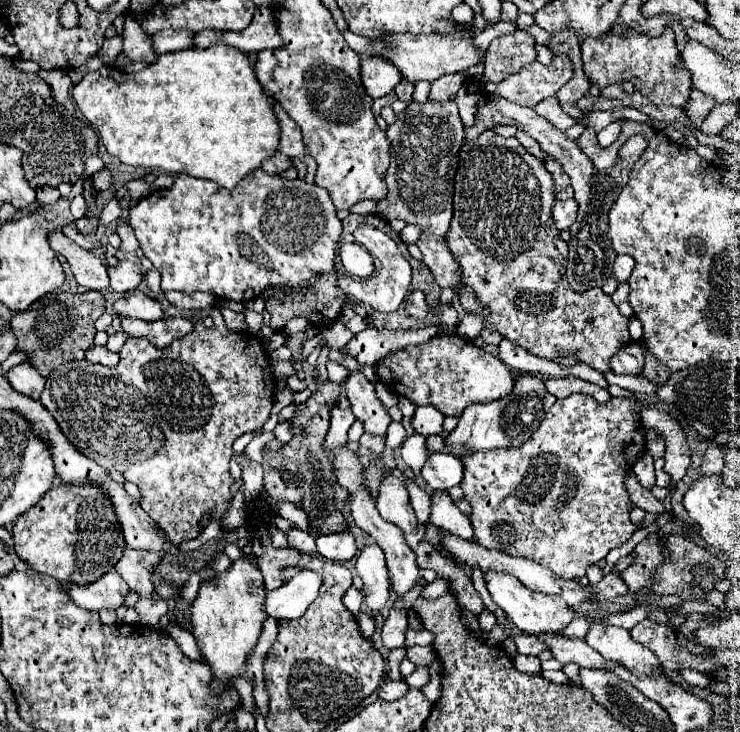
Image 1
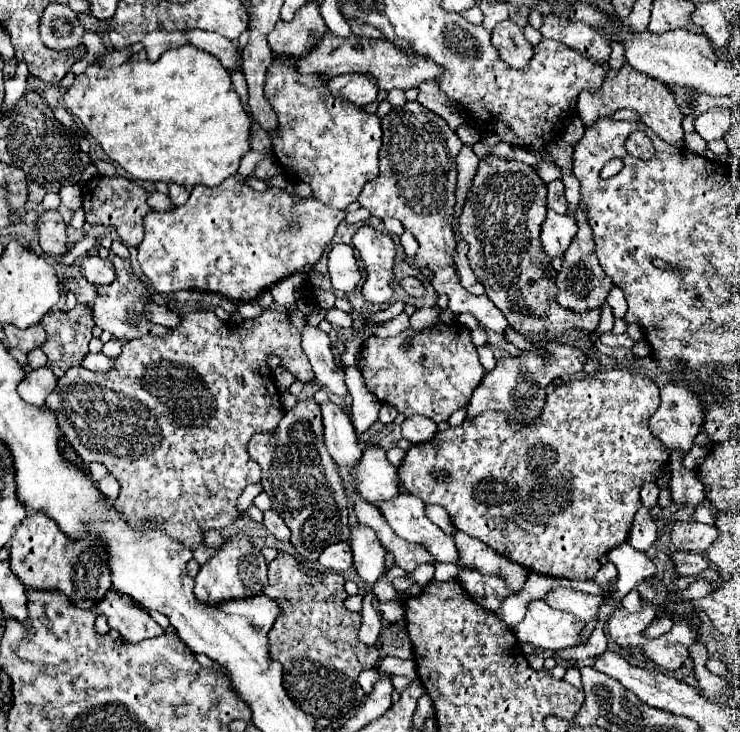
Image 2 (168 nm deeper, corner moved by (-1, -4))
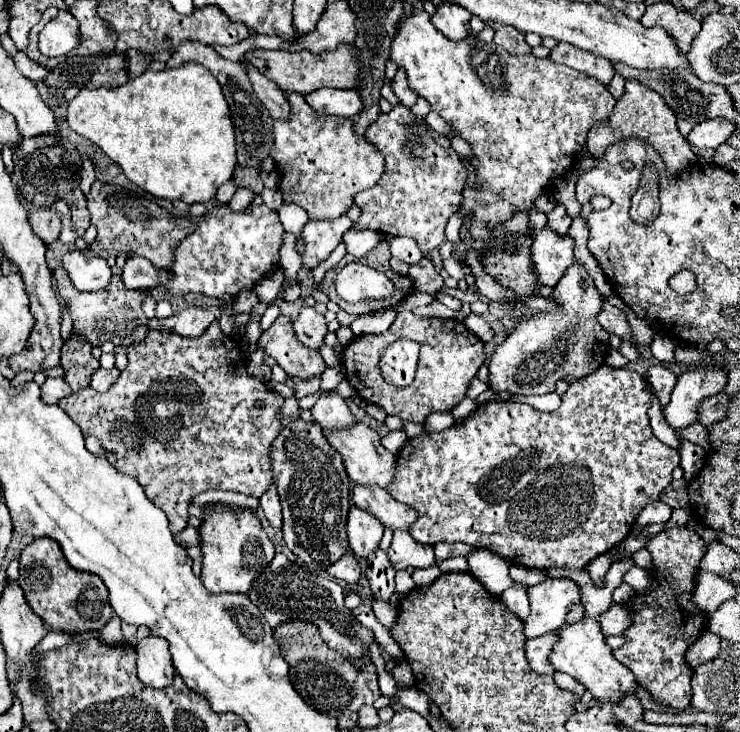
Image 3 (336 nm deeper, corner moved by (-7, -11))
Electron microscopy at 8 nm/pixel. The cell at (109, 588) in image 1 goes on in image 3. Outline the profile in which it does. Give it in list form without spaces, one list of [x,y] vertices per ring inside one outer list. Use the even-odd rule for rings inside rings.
[[[152,635],[140,639],[136,645],[136,653],[138,653],[138,679],[146,687],[164,689],[172,685],[176,671],[172,667],[166,639]]]

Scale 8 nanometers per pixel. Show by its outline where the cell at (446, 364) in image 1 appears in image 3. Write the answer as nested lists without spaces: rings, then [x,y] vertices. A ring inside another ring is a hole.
[[[400,311],[392,327],[378,335],[360,335],[344,347],[344,375],[356,393],[368,401],[380,405],[388,415],[396,415],[402,421],[424,423],[426,415],[432,411],[452,411],[466,395],[466,389],[472,377],[478,373],[480,365],[486,361],[484,343],[470,333],[464,323],[456,319],[434,319],[420,317],[410,311]],[[396,339],[412,339],[420,343],[420,363],[418,373],[412,385],[400,389],[388,385],[380,375],[380,353],[382,349]]]

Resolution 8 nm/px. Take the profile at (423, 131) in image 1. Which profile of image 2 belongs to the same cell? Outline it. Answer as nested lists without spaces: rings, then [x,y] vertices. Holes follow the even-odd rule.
[[[406,102],[400,108],[392,108],[382,118],[382,148],[380,148],[380,176],[366,184],[358,202],[374,218],[398,218],[408,232],[418,240],[420,248],[416,254],[414,268],[426,266],[434,272],[432,286],[438,294],[450,298],[448,308],[454,314],[470,312],[486,328],[494,330],[504,338],[508,328],[502,312],[486,298],[470,294],[462,284],[454,266],[456,240],[452,230],[454,206],[456,206],[456,156],[462,146],[458,134],[446,124],[444,118],[424,108],[420,102]]]

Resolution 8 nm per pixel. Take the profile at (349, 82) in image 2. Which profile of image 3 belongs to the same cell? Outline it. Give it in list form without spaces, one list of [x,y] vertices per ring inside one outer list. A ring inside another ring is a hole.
[[[316,89],[304,95],[306,103],[322,115],[352,117],[360,113],[360,97],[352,89]]]

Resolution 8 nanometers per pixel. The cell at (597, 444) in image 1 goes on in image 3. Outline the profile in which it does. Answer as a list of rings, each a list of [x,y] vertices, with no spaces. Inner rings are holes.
[[[602,365],[600,369],[596,369],[594,373],[582,377],[582,379],[574,379],[570,381],[568,391],[562,395],[562,405],[552,411],[552,413],[542,413],[526,403],[518,403],[518,401],[488,401],[476,407],[474,413],[470,413],[468,419],[454,423],[450,429],[444,431],[424,431],[414,439],[408,439],[402,447],[402,451],[398,453],[396,459],[396,473],[392,483],[386,487],[388,493],[412,507],[418,513],[418,519],[410,525],[408,533],[424,545],[436,545],[436,543],[468,543],[468,545],[476,545],[482,549],[488,549],[492,553],[498,553],[500,557],[504,557],[506,561],[510,561],[512,565],[524,565],[530,569],[556,569],[556,567],[564,567],[564,569],[586,569],[588,563],[610,551],[612,547],[616,547],[620,541],[624,541],[624,537],[630,533],[636,517],[640,515],[640,509],[648,503],[658,501],[660,493],[670,485],[672,481],[672,471],[680,465],[680,455],[676,449],[664,445],[662,441],[658,441],[652,435],[650,429],[650,419],[648,419],[648,407],[650,407],[650,391],[646,381],[630,369],[614,369],[608,365]]]

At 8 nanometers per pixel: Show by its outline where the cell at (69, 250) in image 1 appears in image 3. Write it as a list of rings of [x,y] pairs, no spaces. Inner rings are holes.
[[[32,209],[30,213],[30,225],[34,229],[34,233],[48,245],[52,243],[62,229],[60,217],[52,211],[52,209]]]

